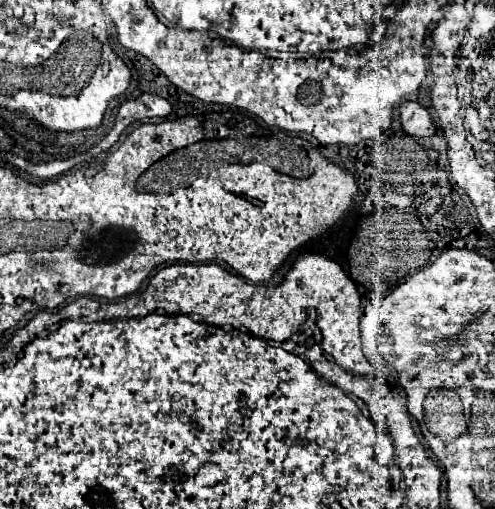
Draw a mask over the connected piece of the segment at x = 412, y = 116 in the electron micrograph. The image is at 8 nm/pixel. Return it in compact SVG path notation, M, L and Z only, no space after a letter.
M417 101L401 103L399 119L401 119L403 131L407 135L413 135L413 137L431 137L437 131L427 109L423 105L419 105Z

